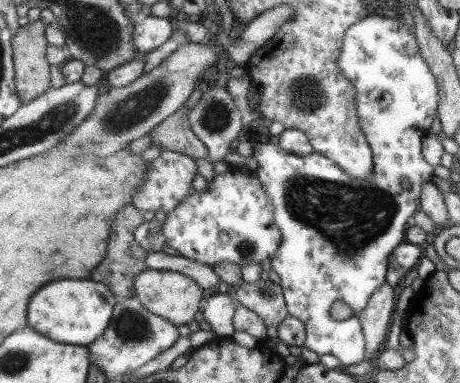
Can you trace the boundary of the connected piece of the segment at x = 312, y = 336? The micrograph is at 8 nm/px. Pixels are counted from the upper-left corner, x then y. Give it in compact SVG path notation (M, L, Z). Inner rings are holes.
M367 16L360 20L359 23L352 24L343 33L343 40L341 40L341 52L339 52L339 58L337 58L337 67L342 74L345 75L345 79L353 86L355 91L355 109L357 110L357 123L359 129L363 132L367 146L371 151L371 163L373 168L371 174L366 179L356 179L350 177L347 173L343 172L332 160L321 156L319 153L311 153L302 157L289 154L286 149L282 149L279 145L275 144L253 144L252 156L255 157L256 169L253 174L257 177L257 180L264 186L268 196L270 197L270 203L274 207L274 223L282 233L282 240L279 243L279 248L275 251L275 254L270 259L273 272L277 274L280 280L280 286L282 288L283 299L285 302L286 312L288 316L299 320L304 325L304 342L303 347L317 356L323 356L323 354L331 354L340 362L340 367L354 365L363 361L363 357L366 356L366 340L365 333L362 331L361 322L359 321L359 313L366 308L369 303L370 297L382 287L386 282L386 272L389 268L389 256L393 254L393 250L405 240L407 218L412 216L415 211L418 210L418 198L422 192L423 184L430 180L431 168L429 164L421 158L421 139L425 134L425 130L431 126L431 120L435 120L435 116L438 116L437 108L437 88L438 84L435 81L434 73L430 71L429 66L423 57L418 53L416 45L416 38L414 33L409 31L408 26L403 24L400 18L381 18L381 16ZM401 180L407 180L409 182L409 189L403 189L399 182ZM333 302L343 302L351 309L351 317L347 320L335 320L329 316L329 307Z

